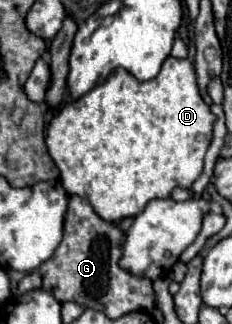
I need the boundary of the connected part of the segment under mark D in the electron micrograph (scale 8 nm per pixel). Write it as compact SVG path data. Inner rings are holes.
M169 56L153 80L141 82L119 68L103 84L95 86L79 100L65 104L47 128L47 148L61 172L65 190L89 200L103 220L119 222L127 216L141 214L145 204L153 198L169 198L171 190L177 186L189 188L203 172L203 158L211 142L215 120L195 86L193 64Z

